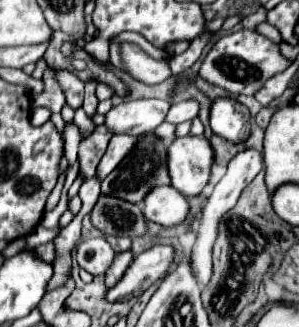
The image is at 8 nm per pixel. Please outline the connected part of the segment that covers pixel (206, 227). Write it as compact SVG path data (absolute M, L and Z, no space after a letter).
M245 149L245 151L239 151L231 161L229 161L229 169L225 173L225 177L215 185L209 201L205 203L203 207L203 217L201 217L201 225L197 229L197 239L195 239L195 245L193 245L193 251L191 251L191 259L193 259L193 269L195 269L195 277L201 285L205 285L209 279L211 279L211 249L213 249L213 243L217 239L217 225L219 225L219 217L225 215L229 209L235 207L235 201L239 199L241 191L257 177L257 173L263 169L263 155L261 151L257 149Z

